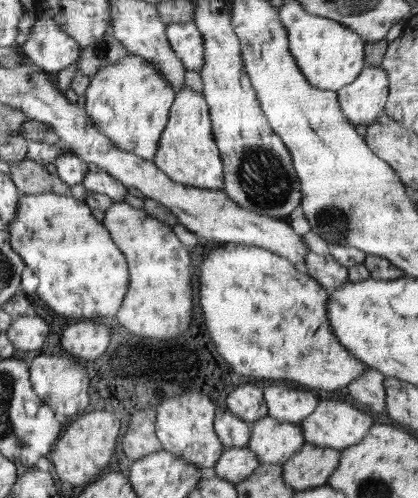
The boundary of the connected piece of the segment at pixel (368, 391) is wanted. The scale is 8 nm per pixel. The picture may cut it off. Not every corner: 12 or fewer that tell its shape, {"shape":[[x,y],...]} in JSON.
{"shape":[[367,370],[349,383],[348,395],[386,411],[385,377]]}

